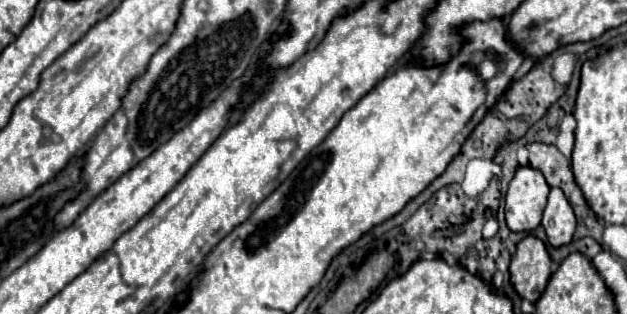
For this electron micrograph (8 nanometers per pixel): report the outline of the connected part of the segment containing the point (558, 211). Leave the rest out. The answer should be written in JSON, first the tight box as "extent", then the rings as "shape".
{"extent":[543,187,575,247],"shape":[[[553,187],[547,199],[547,207],[543,211],[543,227],[547,239],[553,247],[567,245],[575,233],[575,213],[559,187]]]}

